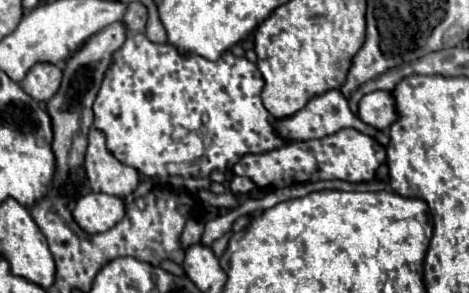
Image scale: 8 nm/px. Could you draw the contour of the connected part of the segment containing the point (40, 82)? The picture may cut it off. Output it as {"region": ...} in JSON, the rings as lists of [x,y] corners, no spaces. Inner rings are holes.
{"region":[[[35,63],[25,79],[21,81],[21,87],[25,93],[29,93],[35,101],[47,101],[57,93],[61,85],[61,69],[53,63]]]}

